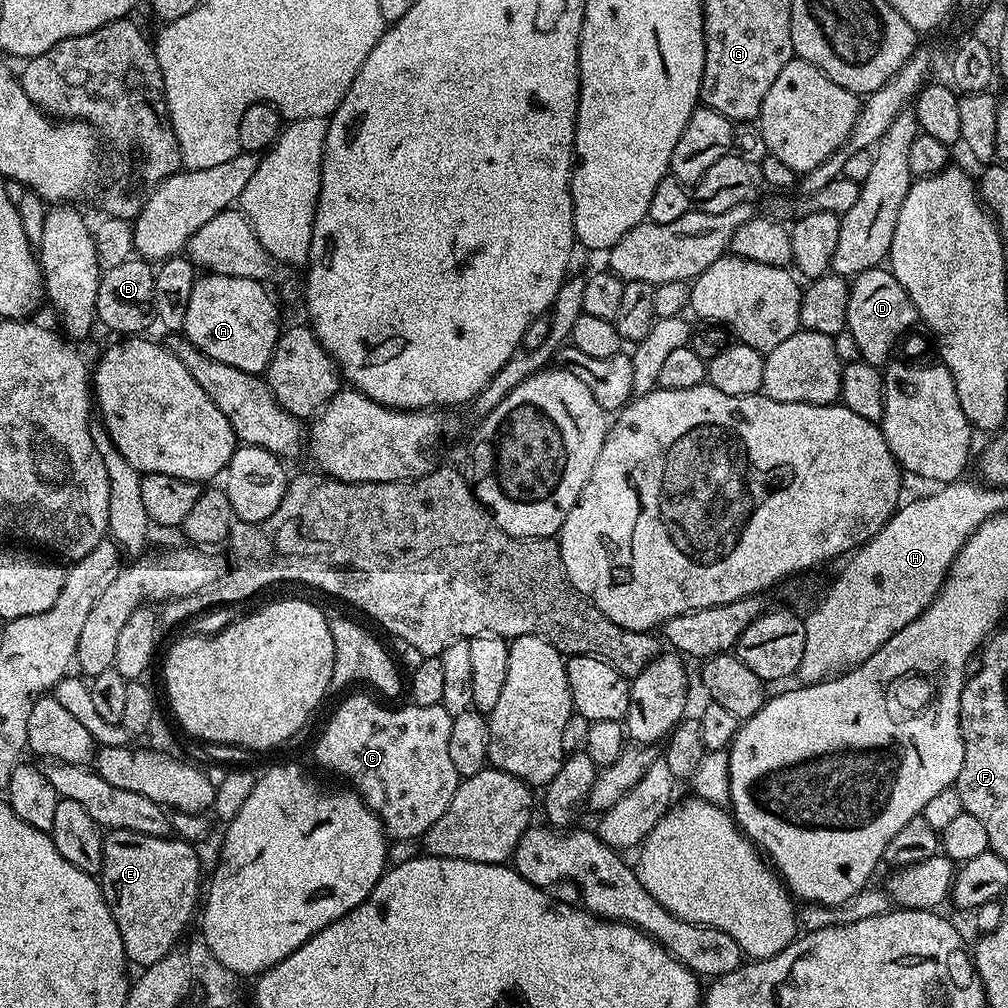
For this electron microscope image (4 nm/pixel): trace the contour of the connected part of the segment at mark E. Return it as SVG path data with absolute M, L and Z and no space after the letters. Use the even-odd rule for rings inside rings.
M111 829L104 838L104 865L100 867L98 873L98 883L100 885L100 893L104 896L106 906L110 910L110 914L114 918L114 922L118 926L118 934L122 934L122 946L124 954L129 965L136 966L140 964L141 969L149 968L154 962L158 962L162 958L166 958L168 952L173 951L177 947L176 944L180 940L180 935L184 932L184 927L192 920L192 915L197 915L198 905L202 900L202 880L200 884L200 860L196 857L196 852L191 843L183 838L175 838L172 840L168 836L147 836L146 834L138 834L130 830Z

